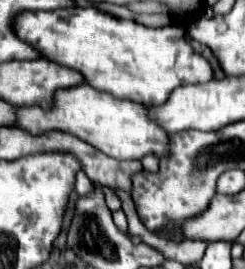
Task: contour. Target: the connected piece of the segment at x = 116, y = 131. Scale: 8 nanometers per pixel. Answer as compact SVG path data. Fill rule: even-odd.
M79 85L69 89L69 93L61 93L61 109L57 109L57 113L41 113L39 109L21 109L19 127L33 129L35 133L41 133L45 129L61 129L67 133L75 133L83 141L91 143L105 155L119 161L143 159L145 155L155 155L159 161L171 157L169 131L165 131L151 117L147 105L113 97L111 93L99 91L91 85Z

